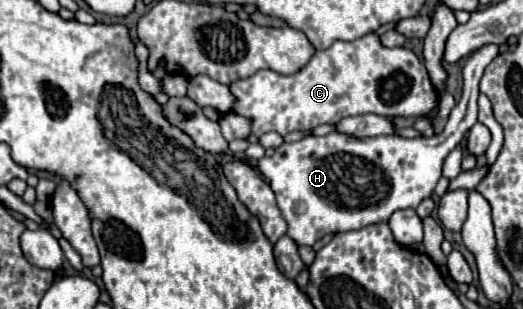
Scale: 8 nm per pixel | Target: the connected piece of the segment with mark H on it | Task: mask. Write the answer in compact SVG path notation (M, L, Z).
M486 45L468 57L462 69L462 97L454 105L442 133L430 139L404 139L398 135L358 139L336 133L334 125L318 125L310 131L310 135L324 137L308 137L308 131L294 131L286 135L286 141L296 143L284 141L272 157L262 157L258 161L258 169L268 179L278 199L278 209L288 223L288 235L298 245L314 245L318 239L322 239L322 235L362 229L388 221L394 211L416 209L422 199L430 197L442 175L442 159L478 121L478 83L482 71L490 59L494 59L494 55L498 55L498 45Z

